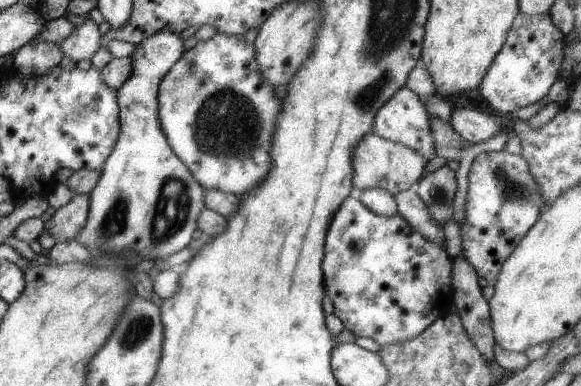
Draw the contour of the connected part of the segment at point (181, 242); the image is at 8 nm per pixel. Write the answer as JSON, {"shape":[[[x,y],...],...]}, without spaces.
{"shape":[[[159,30],[136,44],[128,55],[132,63],[131,71],[115,90],[119,106],[119,133],[111,153],[101,164],[97,183],[89,193],[85,225],[75,237],[80,244],[85,244],[94,258],[121,254],[133,265],[141,261],[159,260],[186,247],[192,239],[191,233],[197,229],[197,216],[205,209],[204,189],[167,145],[158,120],[156,98],[163,74],[184,52],[183,41],[179,32]]]}

